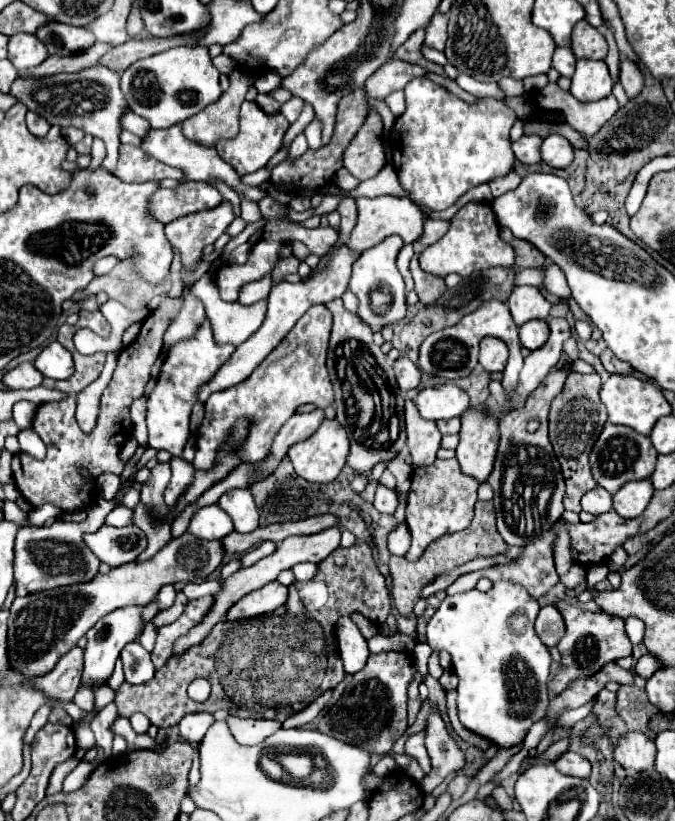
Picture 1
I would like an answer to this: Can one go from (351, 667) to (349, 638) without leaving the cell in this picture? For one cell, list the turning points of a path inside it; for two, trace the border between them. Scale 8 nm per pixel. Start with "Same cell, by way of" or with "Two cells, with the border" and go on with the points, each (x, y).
Same cell, by way of (350, 653)

